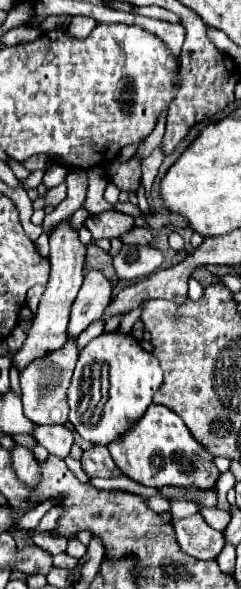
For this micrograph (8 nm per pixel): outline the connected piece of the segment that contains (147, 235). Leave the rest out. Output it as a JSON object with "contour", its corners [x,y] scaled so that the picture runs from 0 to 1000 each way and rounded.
{"contour":[[[564,385],[564,389],[548,389],[548,396],[523,396],[506,402],[506,409],[548,413],[548,416],[631,416],[639,396],[614,385]]]}

